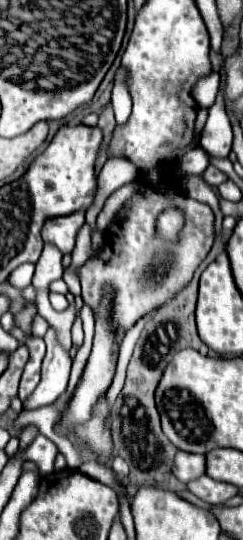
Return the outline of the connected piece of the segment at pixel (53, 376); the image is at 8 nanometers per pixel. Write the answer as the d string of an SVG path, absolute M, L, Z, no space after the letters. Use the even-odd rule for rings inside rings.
M50 326L46 336L46 358L42 364L42 380L36 386L36 390L29 396L28 400L23 404L23 409L31 410L52 404L64 390L68 384L68 376L70 376L70 368L72 368L72 356L70 352L60 344L56 330Z

